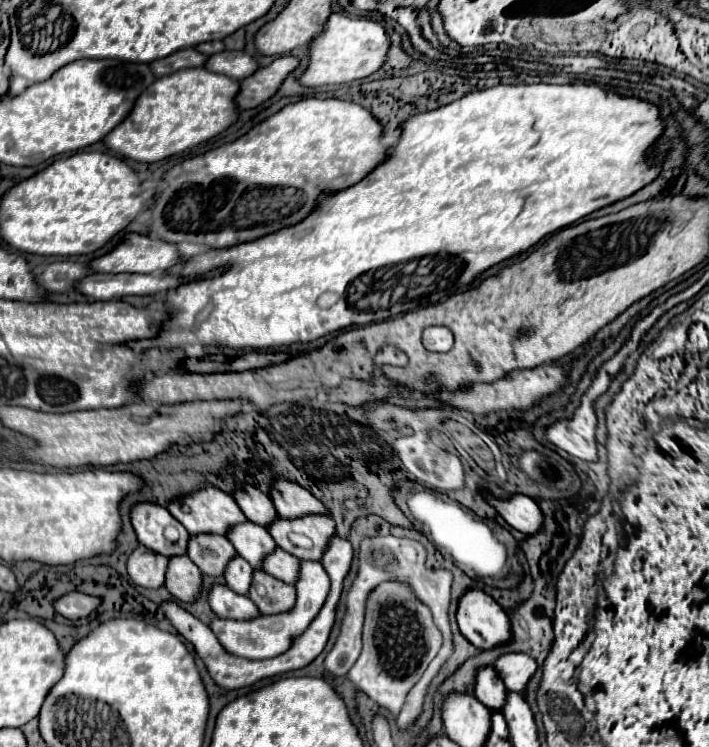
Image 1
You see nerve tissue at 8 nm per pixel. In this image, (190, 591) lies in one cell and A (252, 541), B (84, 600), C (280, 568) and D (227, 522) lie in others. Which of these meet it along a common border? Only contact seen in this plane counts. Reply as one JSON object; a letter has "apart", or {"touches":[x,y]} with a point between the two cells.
{"A":"apart","B":"apart","C":"apart","D":"apart"}

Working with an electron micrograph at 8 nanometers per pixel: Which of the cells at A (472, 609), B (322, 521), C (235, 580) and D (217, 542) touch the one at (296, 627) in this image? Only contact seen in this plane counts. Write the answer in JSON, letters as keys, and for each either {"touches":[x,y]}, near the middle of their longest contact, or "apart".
{"A":"apart","B":{"touches":[310,560]},"C":"apart","D":"apart"}

